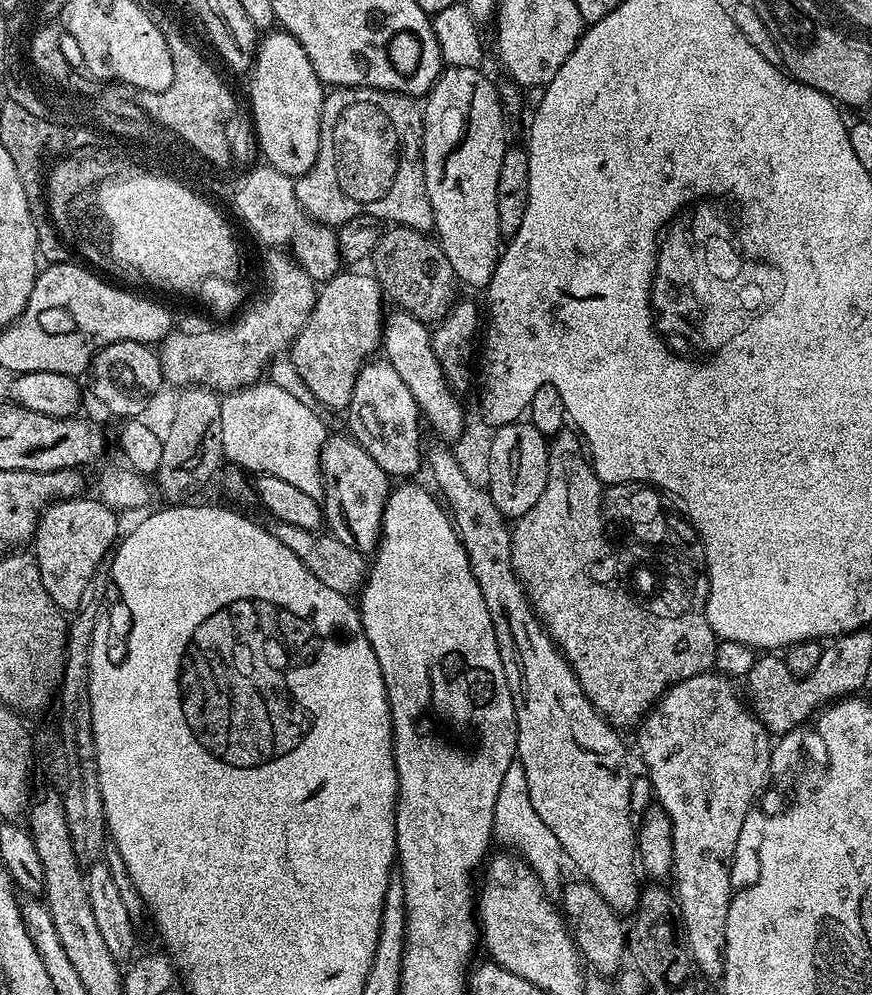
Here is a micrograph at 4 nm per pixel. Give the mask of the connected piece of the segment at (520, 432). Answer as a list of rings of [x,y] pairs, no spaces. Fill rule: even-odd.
[[[531,422],[507,424],[495,429],[491,435],[486,490],[505,518],[519,518],[532,509],[546,490],[549,437],[542,435]]]

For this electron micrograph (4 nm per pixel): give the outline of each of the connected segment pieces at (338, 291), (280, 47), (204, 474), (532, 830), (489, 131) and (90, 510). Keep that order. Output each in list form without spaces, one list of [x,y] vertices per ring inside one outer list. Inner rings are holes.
[[[341,270],[319,285],[314,310],[308,315],[306,326],[302,326],[290,349],[294,366],[314,394],[317,405],[325,404],[328,408],[347,409],[360,368],[373,359],[381,347],[386,319],[384,302],[386,303],[386,296],[381,291],[379,281],[372,274],[363,276],[360,272]]]
[[[272,30],[259,41],[256,59],[250,69],[252,76],[252,120],[256,123],[255,143],[258,152],[264,155],[271,167],[290,177],[304,176],[314,166],[320,145],[320,115],[326,95],[325,85],[321,84],[306,50],[288,32]]]
[[[189,386],[179,391],[179,398],[178,418],[170,436],[162,441],[162,457],[154,474],[159,493],[161,490],[170,502],[187,499],[188,494],[208,483],[214,474],[217,475],[218,466],[224,460],[221,397],[212,389]]]
[[[513,762],[502,778],[502,787],[498,789],[498,802],[494,802],[492,830],[495,839],[501,840],[508,847],[505,849],[515,853],[535,872],[545,889],[556,890],[561,887],[560,871],[566,868],[562,842],[558,842],[558,838],[554,838],[554,833],[550,831],[550,826],[546,826],[542,818],[538,818],[538,810],[534,810],[534,805],[530,802],[530,785],[526,782],[526,770],[518,762]]]
[[[448,66],[440,73],[422,104],[424,114],[424,177],[426,194],[434,210],[434,232],[441,250],[453,267],[453,274],[461,285],[487,289],[492,281],[502,251],[502,233],[498,222],[498,170],[502,170],[504,141],[504,115],[506,109],[500,99],[497,85],[483,76],[480,68]]]
[[[98,498],[84,499],[54,502],[44,509],[40,519],[36,521],[34,555],[42,586],[46,586],[46,594],[50,594],[50,598],[65,614],[75,612],[89,595],[88,587],[91,586],[104,555],[106,560],[121,535],[120,524],[116,521],[118,516],[113,509],[107,508]]]

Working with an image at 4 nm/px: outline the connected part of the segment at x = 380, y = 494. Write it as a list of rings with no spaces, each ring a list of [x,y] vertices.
[[[329,435],[321,450],[324,524],[330,535],[338,538],[338,542],[346,542],[346,546],[372,554],[380,543],[380,527],[388,501],[390,477],[384,473],[382,466],[378,466],[378,462],[374,462],[374,458],[370,458],[370,454],[366,454],[358,441],[353,440],[351,435],[343,435]]]

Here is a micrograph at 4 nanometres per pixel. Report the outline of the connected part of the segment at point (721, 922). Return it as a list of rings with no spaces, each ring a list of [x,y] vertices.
[[[713,670],[703,672],[694,678],[686,678],[682,682],[672,685],[643,717],[640,728],[640,756],[648,767],[648,776],[652,779],[652,788],[656,791],[655,803],[664,809],[672,823],[672,872],[676,876],[674,896],[678,901],[678,920],[682,925],[682,940],[686,945],[689,956],[697,973],[704,976],[723,977],[724,974],[724,947],[726,946],[726,914],[730,910],[730,902],[734,895],[732,888],[732,863],[736,860],[736,847],[741,847],[742,826],[746,822],[749,812],[753,811],[758,797],[765,791],[764,783],[770,780],[770,758],[774,747],[773,737],[764,723],[757,718],[756,713],[746,703],[745,697],[735,688],[733,681],[727,676],[720,675]]]

